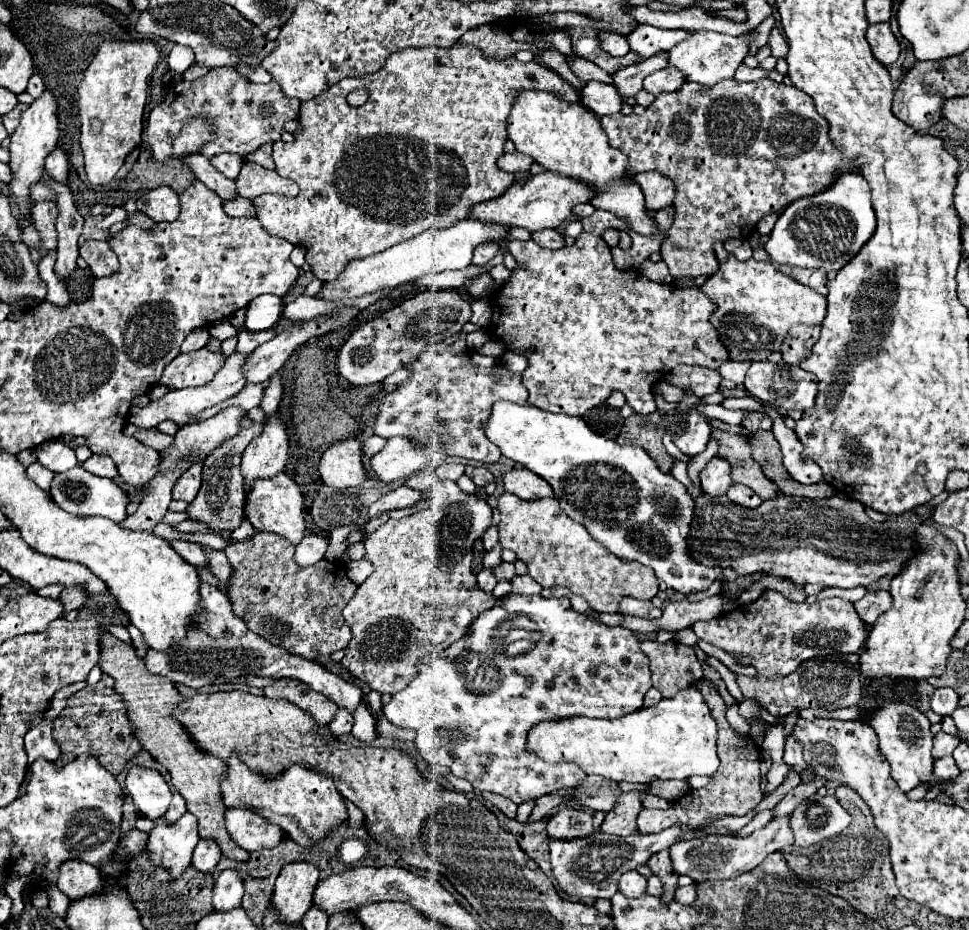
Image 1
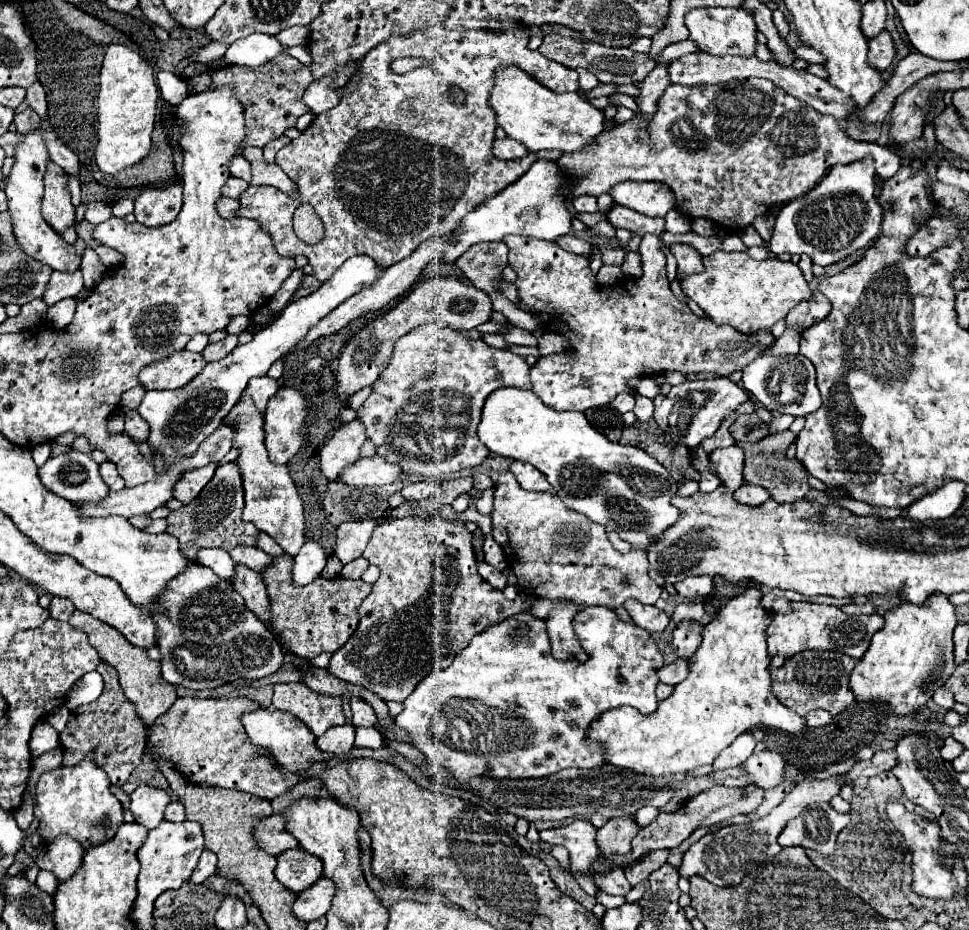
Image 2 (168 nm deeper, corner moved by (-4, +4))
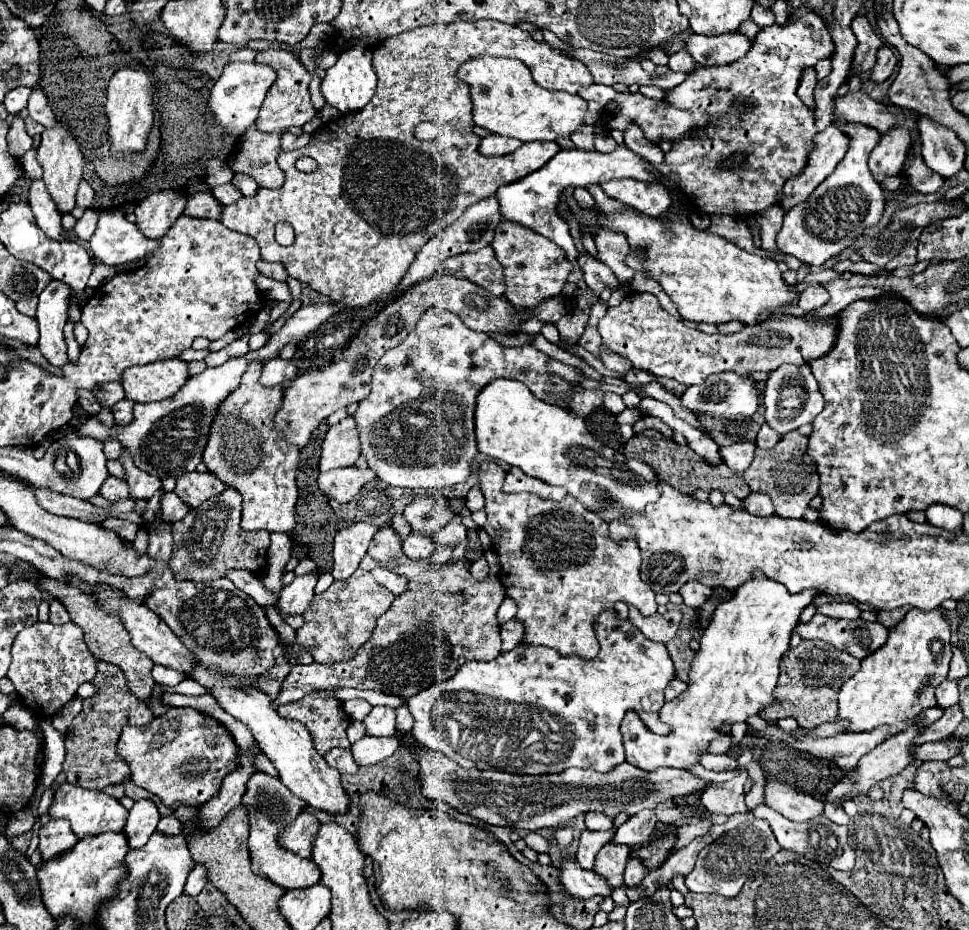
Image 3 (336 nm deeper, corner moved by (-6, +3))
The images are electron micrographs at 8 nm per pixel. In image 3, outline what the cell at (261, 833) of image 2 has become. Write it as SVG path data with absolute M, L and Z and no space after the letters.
M302 812L286 832L280 836L280 844L294 852L300 858L310 858L312 856L312 838L316 836L316 830L320 828L320 822L314 814Z

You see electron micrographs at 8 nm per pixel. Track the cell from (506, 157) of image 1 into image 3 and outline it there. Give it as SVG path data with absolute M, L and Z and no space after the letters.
M490 134L486 138L480 138L480 148L478 150L484 156L504 156L504 154L514 152L520 146L522 146L522 142L516 140L516 138L506 138L506 136Z

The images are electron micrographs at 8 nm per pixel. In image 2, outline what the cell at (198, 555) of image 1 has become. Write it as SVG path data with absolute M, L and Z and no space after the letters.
M200 549L196 563L210 567L218 577L226 581L234 577L234 561L224 549Z

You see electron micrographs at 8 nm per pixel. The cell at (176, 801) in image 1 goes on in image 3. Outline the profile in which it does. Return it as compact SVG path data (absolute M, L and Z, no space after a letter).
M166 816L158 822L158 828L156 828L160 834L168 834L168 836L176 836L176 834L182 834L182 826L180 822L174 818L174 816Z

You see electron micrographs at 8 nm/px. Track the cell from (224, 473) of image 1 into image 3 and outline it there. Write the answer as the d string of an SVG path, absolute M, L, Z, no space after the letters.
M226 488L220 496L210 498L198 508L192 508L182 520L172 524L174 552L170 568L180 580L210 582L226 576L228 570L248 570L260 574L266 568L266 550L270 532L244 532L240 528L240 504L242 498L236 490Z

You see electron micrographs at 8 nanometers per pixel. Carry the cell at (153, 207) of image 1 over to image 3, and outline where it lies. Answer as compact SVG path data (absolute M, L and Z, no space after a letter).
M174 190L150 194L134 208L136 226L146 238L158 240L182 216L184 204L186 204L186 196L182 196L180 192L176 194Z

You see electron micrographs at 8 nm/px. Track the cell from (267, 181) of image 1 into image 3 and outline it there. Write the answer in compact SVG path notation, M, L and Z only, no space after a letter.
M252 124L234 150L230 170L252 176L262 188L280 188L284 184L284 174L276 164L280 138L282 134L260 134Z

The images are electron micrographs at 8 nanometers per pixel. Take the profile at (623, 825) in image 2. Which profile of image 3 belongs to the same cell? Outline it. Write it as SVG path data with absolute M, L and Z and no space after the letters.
M608 842L596 856L594 872L600 874L612 888L624 886L624 866L628 862L628 852L628 846L616 846Z

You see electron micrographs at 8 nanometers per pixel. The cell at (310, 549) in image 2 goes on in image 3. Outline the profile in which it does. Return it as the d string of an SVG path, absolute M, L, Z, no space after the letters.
M316 574L296 576L294 582L286 588L282 588L278 598L278 610L282 616L296 616L304 614L308 604L314 598L314 586L316 586Z

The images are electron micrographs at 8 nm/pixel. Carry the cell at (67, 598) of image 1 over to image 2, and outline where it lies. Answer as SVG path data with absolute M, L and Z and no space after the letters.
M54 597L50 603L50 617L58 619L58 621L68 621L74 613L74 605L70 601L66 601L66 597Z

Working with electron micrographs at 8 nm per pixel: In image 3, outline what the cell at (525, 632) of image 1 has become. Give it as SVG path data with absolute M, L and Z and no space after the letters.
M614 610L602 612L596 620L600 652L592 660L562 656L544 646L520 646L490 662L468 662L450 680L438 682L412 696L408 700L408 710L414 716L412 736L422 746L452 758L462 768L548 774L578 766L610 772L624 762L620 722L628 710L638 712L642 722L648 724L648 730L654 730L654 734L668 732L664 722L660 722L658 712L666 702L664 688L676 678L676 670L674 662L668 658L666 646L644 638L630 620L616 618Z

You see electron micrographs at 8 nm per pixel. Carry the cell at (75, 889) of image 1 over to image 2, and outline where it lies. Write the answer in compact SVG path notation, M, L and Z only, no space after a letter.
M58 837L56 841L46 845L44 853L36 859L36 865L40 869L52 871L60 881L68 881L68 877L72 877L80 869L82 857L84 849L82 845L78 845L78 841L74 841L72 837Z

